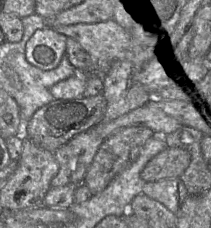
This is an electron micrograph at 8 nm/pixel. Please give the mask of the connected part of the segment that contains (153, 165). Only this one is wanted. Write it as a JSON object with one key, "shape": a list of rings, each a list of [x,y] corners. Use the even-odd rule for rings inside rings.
{"shape":[[[179,147],[166,148],[152,158],[141,171],[146,183],[164,179],[179,179],[191,161],[189,151]]]}

